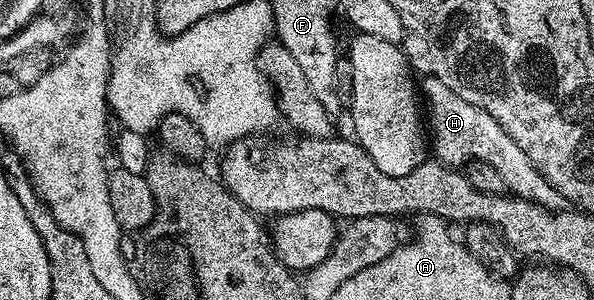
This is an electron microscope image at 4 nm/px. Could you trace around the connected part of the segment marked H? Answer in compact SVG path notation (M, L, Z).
M435 77L421 78L420 93L424 98L425 108L426 105L430 108L428 137L432 142L432 153L441 164L462 167L467 161L483 161L488 163L488 167L496 167L500 179L504 179L507 190L513 196L522 197L525 201L531 201L551 211L561 210L565 206L566 202L559 192L544 179L544 175L540 175L528 155L524 155L524 151L516 147L512 135L508 135L508 131L504 131L504 127L500 127L500 123L496 123L496 119L492 119L488 111L468 103L468 99L460 99L460 95L452 91L452 87L440 83L440 79Z

